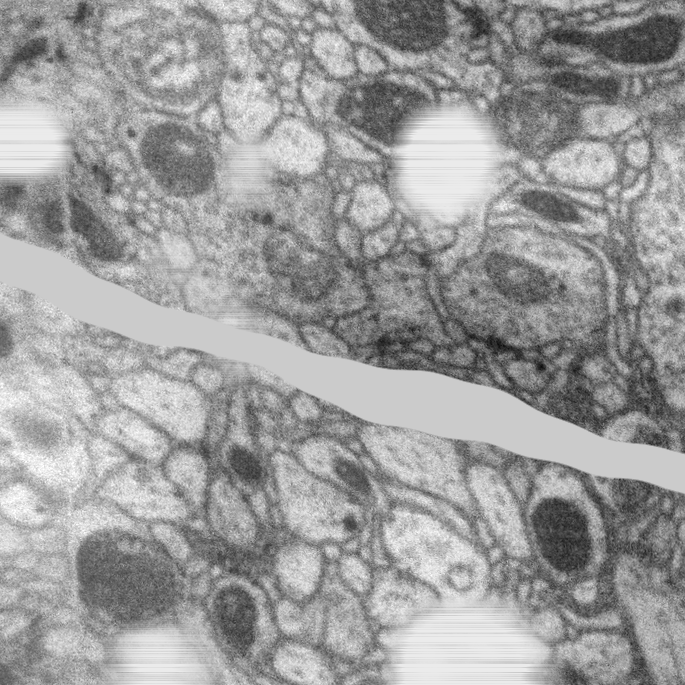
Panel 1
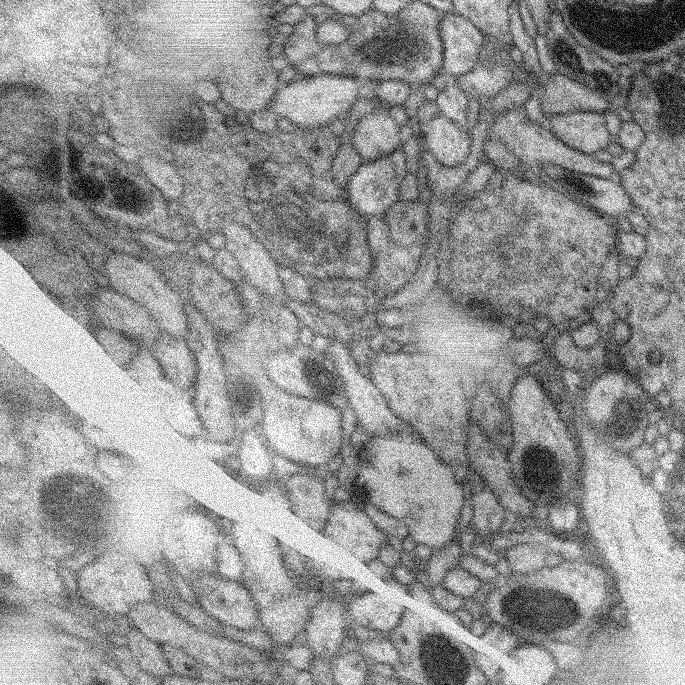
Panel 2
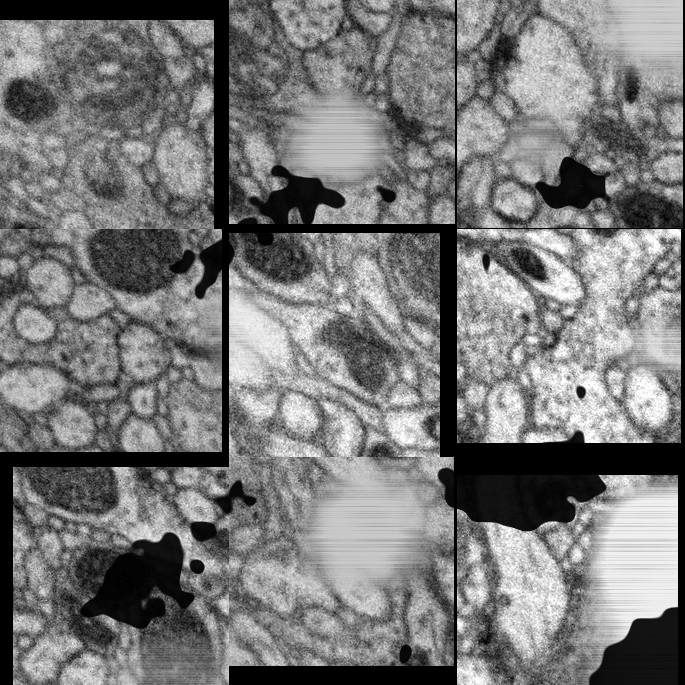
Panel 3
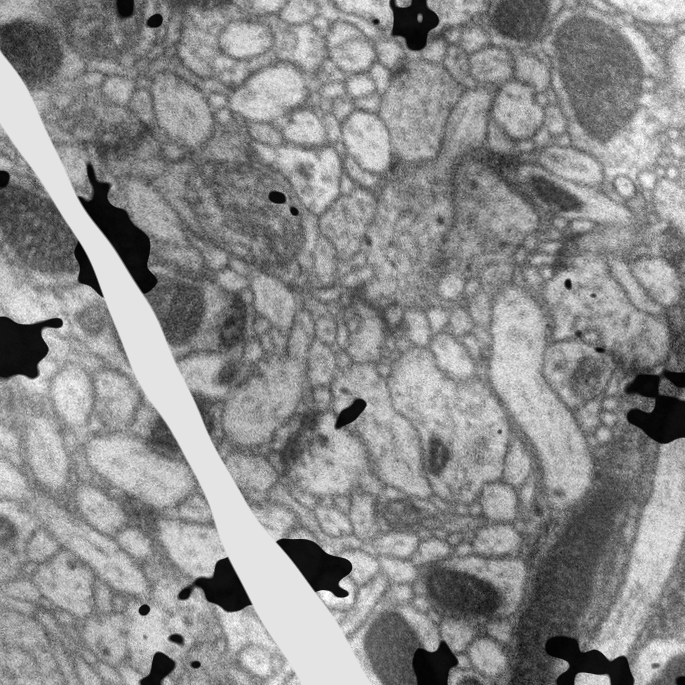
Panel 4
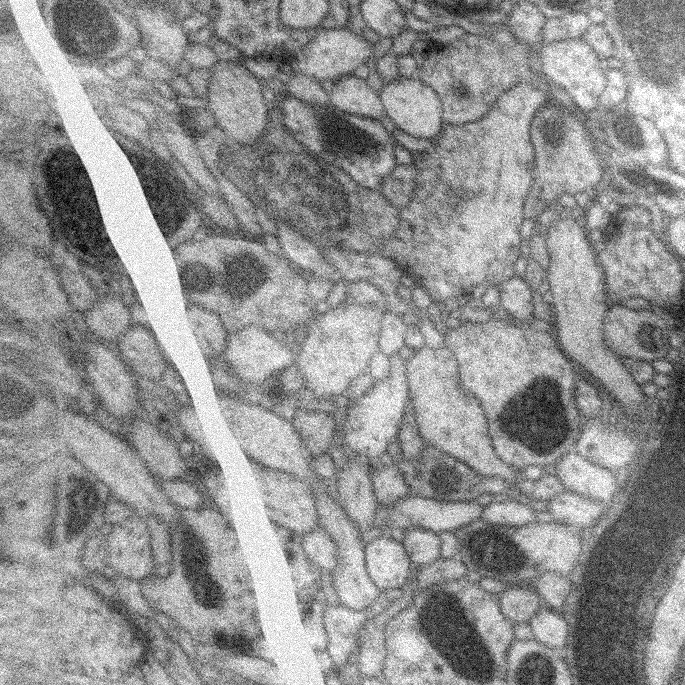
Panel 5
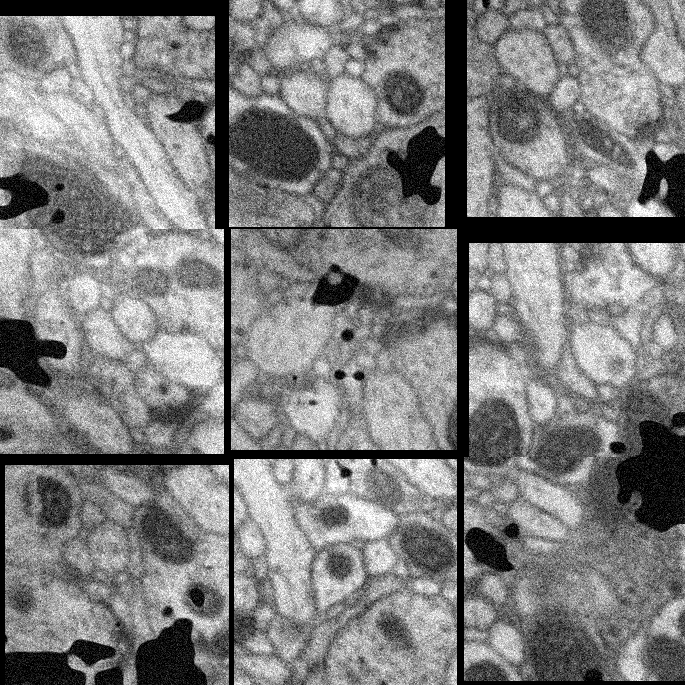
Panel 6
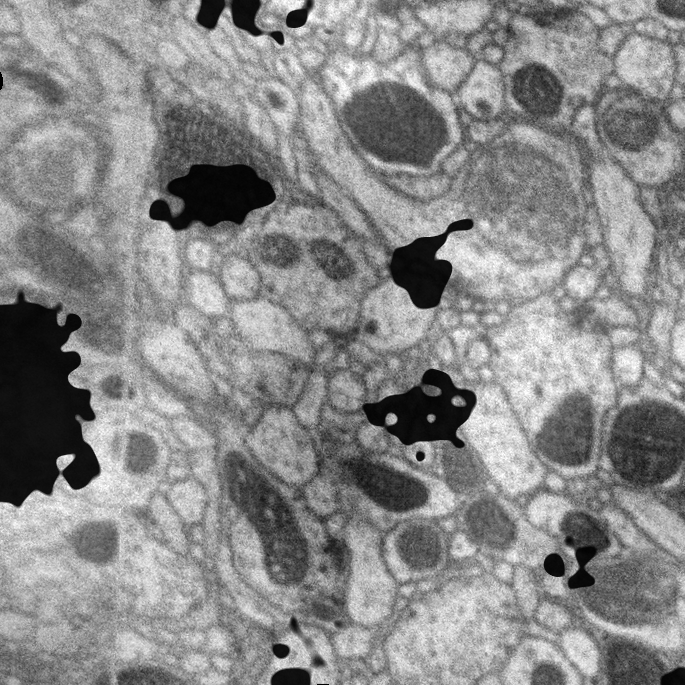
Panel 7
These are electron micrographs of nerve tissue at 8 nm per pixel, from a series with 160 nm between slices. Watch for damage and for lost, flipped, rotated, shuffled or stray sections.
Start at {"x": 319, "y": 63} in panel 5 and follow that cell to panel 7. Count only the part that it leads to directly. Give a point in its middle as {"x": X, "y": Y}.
{"x": 465, "y": 16}

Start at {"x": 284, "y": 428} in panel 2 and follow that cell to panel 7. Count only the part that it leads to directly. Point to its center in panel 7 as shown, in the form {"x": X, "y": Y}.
{"x": 396, "y": 316}

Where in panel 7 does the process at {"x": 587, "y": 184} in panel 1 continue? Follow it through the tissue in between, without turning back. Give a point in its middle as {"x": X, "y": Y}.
{"x": 648, "y": 65}

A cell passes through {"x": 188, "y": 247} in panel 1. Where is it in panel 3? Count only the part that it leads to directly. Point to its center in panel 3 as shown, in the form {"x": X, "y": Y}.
{"x": 79, "y": 228}

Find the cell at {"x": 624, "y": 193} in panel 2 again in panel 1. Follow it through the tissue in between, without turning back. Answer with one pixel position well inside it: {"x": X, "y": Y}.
{"x": 545, "y": 203}

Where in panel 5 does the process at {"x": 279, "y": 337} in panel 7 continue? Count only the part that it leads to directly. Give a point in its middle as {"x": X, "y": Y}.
{"x": 256, "y": 356}

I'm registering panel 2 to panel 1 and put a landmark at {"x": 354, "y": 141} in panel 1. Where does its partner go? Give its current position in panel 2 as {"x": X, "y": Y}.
{"x": 369, "y": 78}

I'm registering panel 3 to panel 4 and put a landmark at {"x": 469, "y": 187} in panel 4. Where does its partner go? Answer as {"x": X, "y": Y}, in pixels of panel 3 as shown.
{"x": 474, "y": 254}

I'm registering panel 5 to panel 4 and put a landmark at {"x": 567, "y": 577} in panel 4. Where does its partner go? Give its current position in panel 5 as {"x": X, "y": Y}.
{"x": 638, "y": 539}

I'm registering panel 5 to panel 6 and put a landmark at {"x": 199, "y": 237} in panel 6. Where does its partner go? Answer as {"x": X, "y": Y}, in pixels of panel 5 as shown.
{"x": 257, "y": 233}

